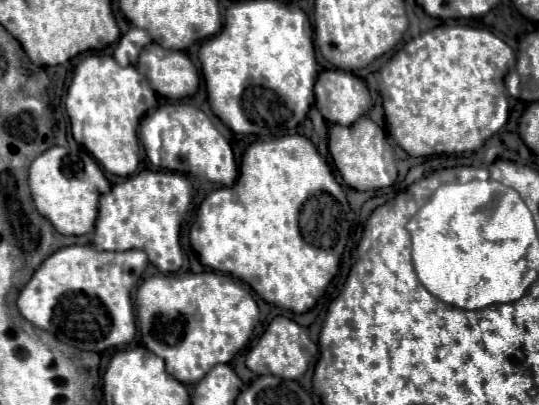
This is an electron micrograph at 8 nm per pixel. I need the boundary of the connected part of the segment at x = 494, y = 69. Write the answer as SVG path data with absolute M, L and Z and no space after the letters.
M441 24L409 40L378 73L393 140L411 156L475 152L508 120L504 78L515 62L515 52L486 27Z

